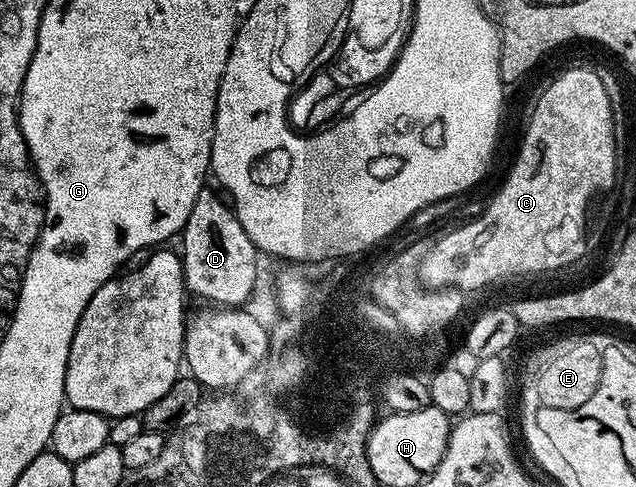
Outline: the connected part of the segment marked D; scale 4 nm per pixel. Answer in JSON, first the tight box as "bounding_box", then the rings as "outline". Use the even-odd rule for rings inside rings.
{"bounding_box":[180,188,260,307],"outline":[[[203,188],[200,196],[194,198],[192,212],[188,212],[180,238],[180,257],[187,291],[193,297],[195,294],[203,298],[206,304],[245,307],[258,282],[260,252],[252,244],[248,232],[244,232],[233,209],[227,203],[225,206],[210,188]]]}

